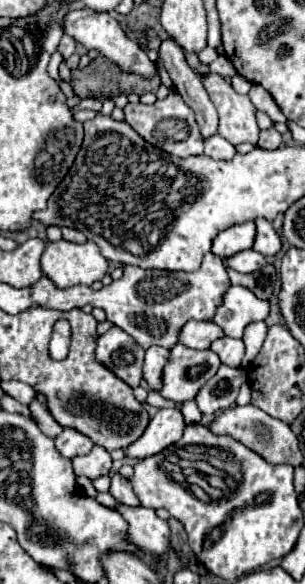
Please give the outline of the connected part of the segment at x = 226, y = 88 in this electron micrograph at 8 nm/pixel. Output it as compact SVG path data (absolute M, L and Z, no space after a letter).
M201 74L205 76L205 86L211 102L219 112L219 132L225 140L235 146L241 142L257 142L259 128L255 122L255 110L249 96L239 96L233 86L219 74Z

